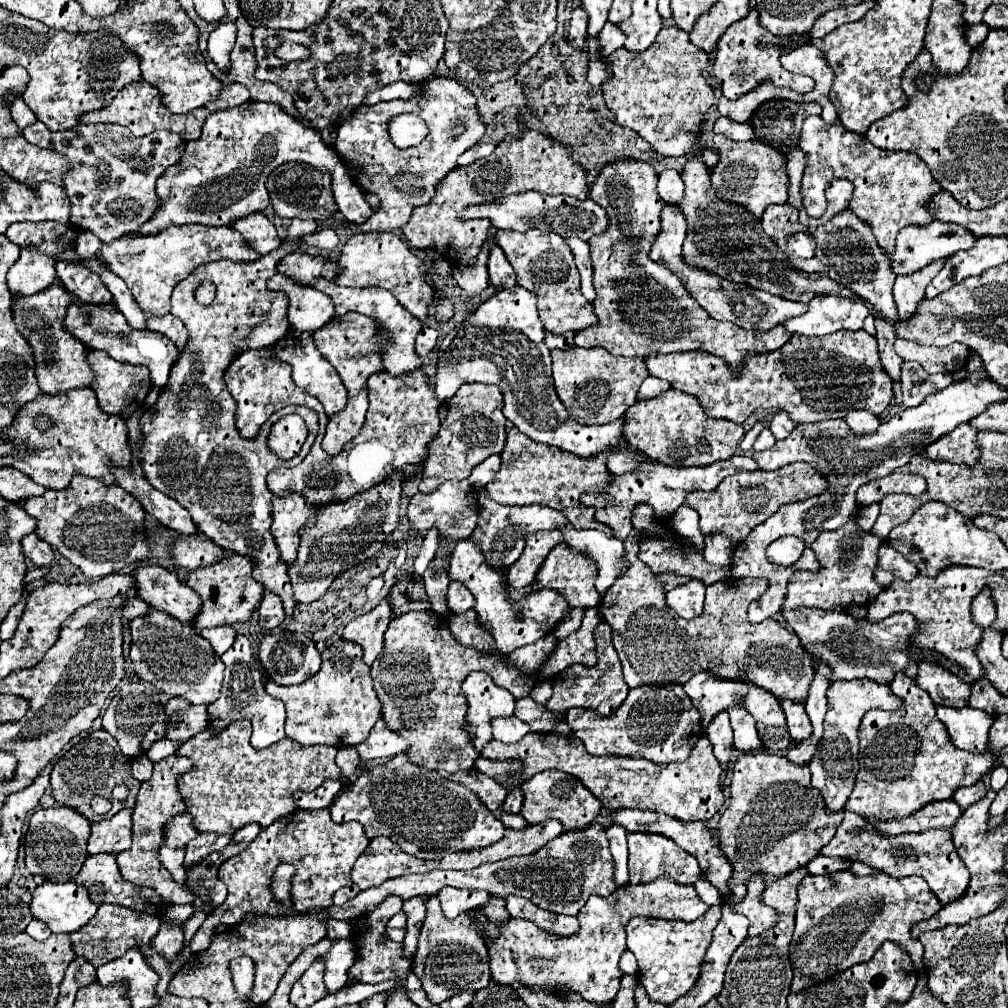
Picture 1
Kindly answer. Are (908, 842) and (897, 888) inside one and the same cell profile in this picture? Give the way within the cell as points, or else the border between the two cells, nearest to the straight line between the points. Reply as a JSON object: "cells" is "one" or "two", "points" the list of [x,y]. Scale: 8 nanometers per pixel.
{"cells":"two","points":[[878,872],[886,873],[897,879],[913,875],[922,877],[929,884],[929,889],[933,891],[934,896],[937,896],[942,905]]}

